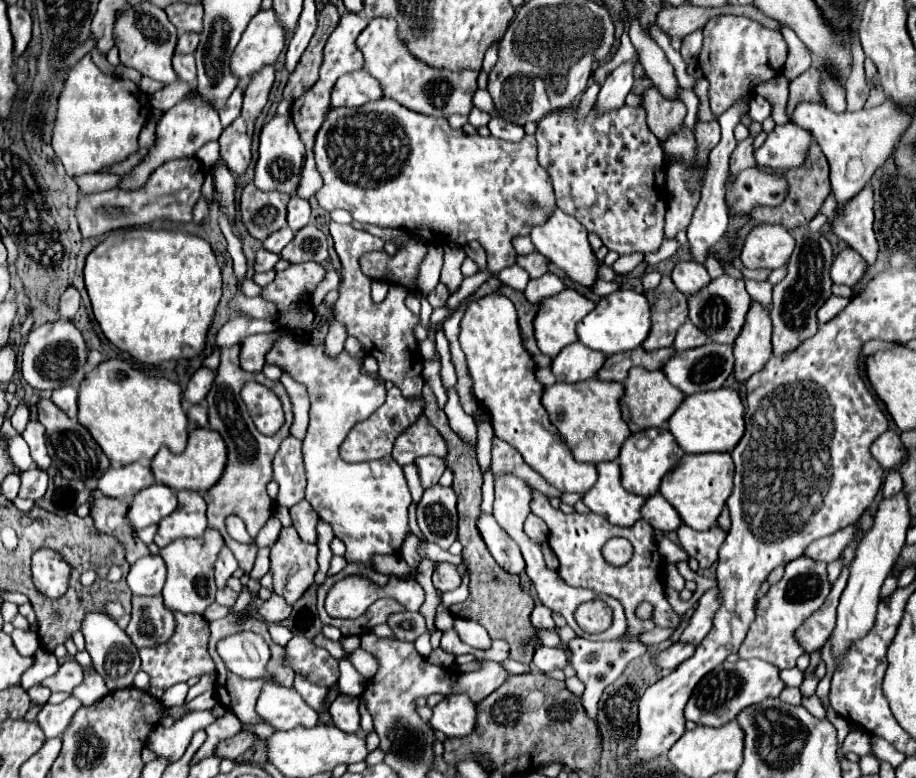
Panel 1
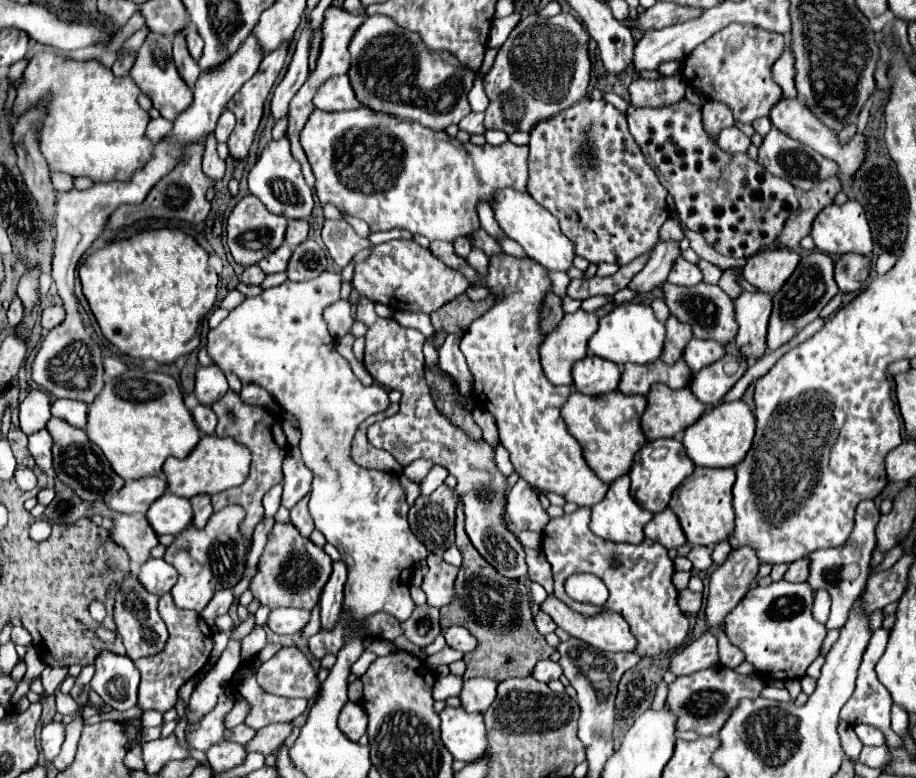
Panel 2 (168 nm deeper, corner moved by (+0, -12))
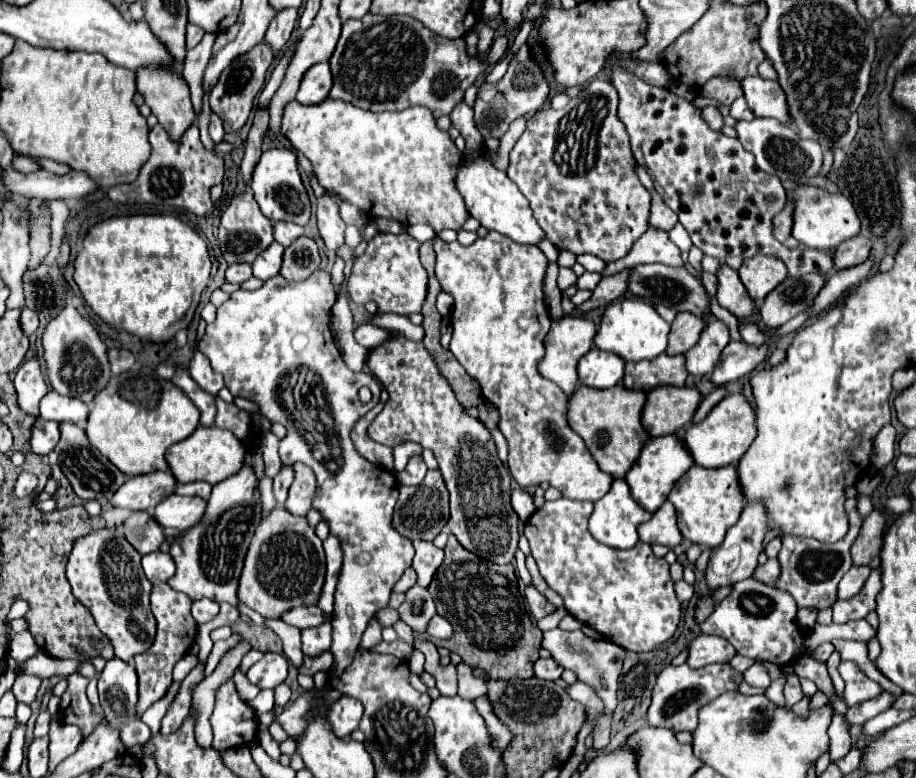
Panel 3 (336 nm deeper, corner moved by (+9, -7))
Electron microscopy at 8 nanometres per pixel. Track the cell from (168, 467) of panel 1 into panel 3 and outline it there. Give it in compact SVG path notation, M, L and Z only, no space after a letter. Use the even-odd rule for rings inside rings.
M199 425L185 441L175 443L165 455L169 469L177 483L191 483L191 481L205 481L209 485L217 485L223 479L235 475L245 461L245 447L235 439L235 435L227 429L219 427L203 427Z

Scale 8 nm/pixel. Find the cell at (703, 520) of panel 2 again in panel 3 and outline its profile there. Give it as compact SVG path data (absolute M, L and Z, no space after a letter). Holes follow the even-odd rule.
M693 465L685 475L679 477L667 499L677 509L677 523L683 539L689 539L691 543L701 547L717 547L719 543L723 543L729 527L737 523L745 505L745 499L739 491L735 467L731 465L719 469L705 469Z

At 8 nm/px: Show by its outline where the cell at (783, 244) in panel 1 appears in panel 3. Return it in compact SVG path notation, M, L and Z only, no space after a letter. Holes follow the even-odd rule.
M755 255L743 261L739 277L749 295L757 301L757 305L761 305L767 293L787 277L787 265L773 255Z

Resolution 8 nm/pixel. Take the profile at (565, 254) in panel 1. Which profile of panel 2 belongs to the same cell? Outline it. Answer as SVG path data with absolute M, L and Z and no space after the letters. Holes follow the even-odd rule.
M500 188L492 198L490 206L494 210L494 218L500 224L502 232L508 238L516 240L524 248L524 252L532 256L536 262L540 262L548 270L562 270L562 272L566 272L572 266L574 260L572 242L560 232L558 220L546 208L536 204L536 200L528 196L528 192L516 192L514 188Z

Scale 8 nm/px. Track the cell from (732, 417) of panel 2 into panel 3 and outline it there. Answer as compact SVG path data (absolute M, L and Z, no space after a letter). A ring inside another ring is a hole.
M733 393L723 397L711 413L701 423L691 423L685 429L685 445L697 465L703 465L707 469L723 467L723 465L737 465L739 459L749 449L749 443L755 439L755 411L747 403L747 399L741 393Z

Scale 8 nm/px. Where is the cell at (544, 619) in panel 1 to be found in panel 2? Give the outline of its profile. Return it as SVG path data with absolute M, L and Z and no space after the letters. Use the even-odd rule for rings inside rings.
M542 610L536 614L534 622L536 622L536 628L538 628L540 634L550 634L550 632L556 630L556 624L554 624L554 622L550 620L550 616L548 616L546 612L542 612Z

